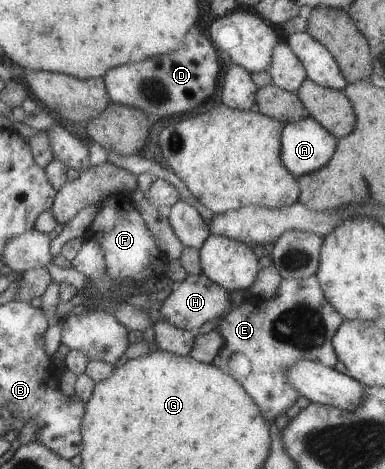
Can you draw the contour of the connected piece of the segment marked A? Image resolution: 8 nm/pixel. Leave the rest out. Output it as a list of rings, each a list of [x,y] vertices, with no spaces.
[[[309,116],[283,125],[281,159],[295,177],[307,175],[330,162],[337,144],[338,139]]]

